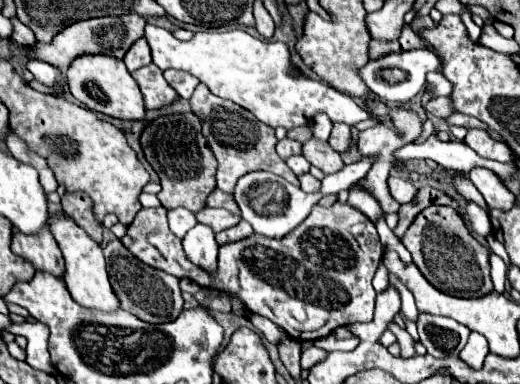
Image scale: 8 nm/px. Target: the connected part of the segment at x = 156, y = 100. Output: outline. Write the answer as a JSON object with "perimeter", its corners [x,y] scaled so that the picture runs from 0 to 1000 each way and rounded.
{"perimeter":[[[285,167],[269,182],[262,182],[254,193],[254,203],[265,214],[285,286],[304,286],[304,281],[315,281],[342,260],[338,234],[315,208],[312,182],[300,177],[296,167]]]}

